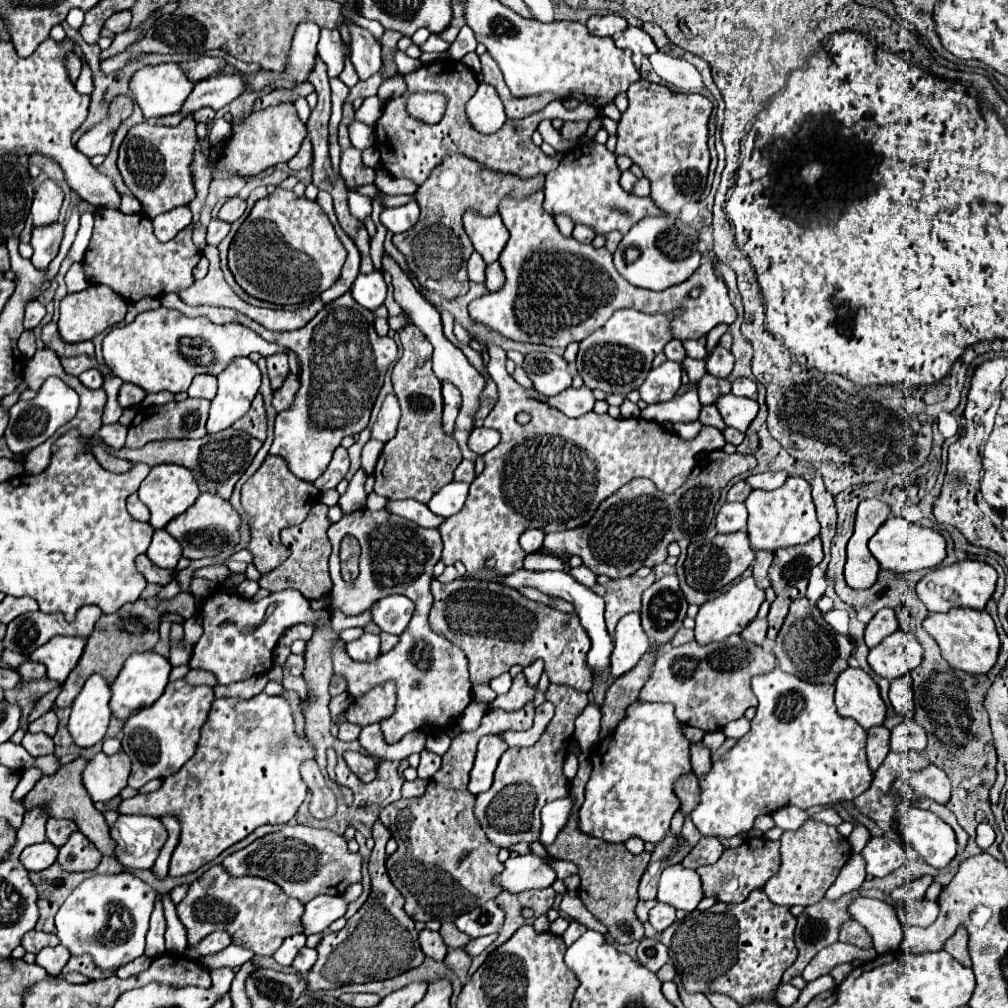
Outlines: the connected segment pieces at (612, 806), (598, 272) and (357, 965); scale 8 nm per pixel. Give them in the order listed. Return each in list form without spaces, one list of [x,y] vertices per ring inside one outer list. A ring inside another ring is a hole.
[[[634,702],[614,734],[602,740],[592,754],[592,776],[586,784],[584,804],[578,810],[578,828],[608,844],[624,844],[628,838],[658,844],[670,830],[670,820],[680,808],[672,790],[680,774],[692,770],[690,740],[680,732],[680,722],[670,704]]]
[[[538,190],[530,194],[524,200],[514,200],[514,198],[504,198],[498,206],[498,212],[510,232],[510,240],[506,248],[502,250],[498,262],[506,274],[506,282],[498,292],[486,294],[482,298],[476,298],[470,302],[468,312],[472,320],[482,322],[490,326],[492,330],[500,332],[502,336],[516,340],[516,342],[532,342],[532,344],[546,344],[546,346],[556,346],[556,348],[566,348],[570,342],[580,342],[586,336],[590,336],[594,330],[604,326],[604,322],[620,308],[636,308],[640,312],[670,312],[670,310],[682,310],[682,316],[676,316],[672,320],[672,334],[678,340],[688,340],[688,338],[702,338],[706,336],[714,326],[718,324],[732,324],[736,320],[736,308],[732,306],[728,298],[728,290],[724,282],[714,274],[714,264],[708,260],[704,262],[694,276],[682,284],[676,284],[664,292],[654,292],[654,290],[644,290],[628,284],[618,270],[612,264],[612,254],[606,248],[594,248],[592,244],[582,244],[582,242],[572,242],[572,238],[566,238],[560,234],[558,226],[554,224],[554,218],[542,208],[544,202],[544,190]],[[692,288],[700,288],[700,296],[696,300],[688,298],[688,292]],[[578,290],[586,290],[586,296],[580,296]]]
[[[376,820],[372,828],[372,838],[376,842],[370,859],[370,876],[372,876],[372,892],[368,902],[346,922],[346,926],[336,934],[324,934],[320,944],[316,946],[318,960],[314,968],[308,972],[308,990],[330,990],[344,984],[362,984],[374,980],[394,978],[410,968],[422,964],[424,954],[418,944],[418,932],[414,928],[414,920],[404,912],[404,898],[394,888],[386,874],[386,842],[390,840],[388,828]]]

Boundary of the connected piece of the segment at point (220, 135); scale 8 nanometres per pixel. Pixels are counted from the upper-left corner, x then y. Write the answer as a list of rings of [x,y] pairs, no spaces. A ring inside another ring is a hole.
[[[218,118],[214,122],[214,126],[210,128],[210,142],[212,144],[218,144],[218,142],[226,140],[228,134],[230,134],[230,122],[226,122],[224,118]]]

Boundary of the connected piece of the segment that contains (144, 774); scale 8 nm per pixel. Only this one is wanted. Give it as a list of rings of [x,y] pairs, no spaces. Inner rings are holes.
[[[174,680],[166,686],[164,694],[146,708],[140,708],[124,722],[122,750],[132,760],[132,774],[128,786],[140,788],[154,778],[168,778],[176,774],[196,752],[200,740],[200,728],[208,720],[208,712],[214,702],[214,690],[210,686],[190,686],[186,680]]]

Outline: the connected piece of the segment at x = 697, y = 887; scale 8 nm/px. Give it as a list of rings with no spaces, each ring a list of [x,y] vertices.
[[[682,864],[670,866],[660,876],[658,900],[674,906],[676,910],[692,912],[704,898],[702,882],[696,870],[688,870]]]

